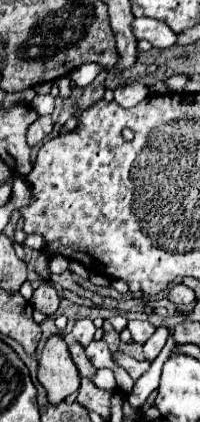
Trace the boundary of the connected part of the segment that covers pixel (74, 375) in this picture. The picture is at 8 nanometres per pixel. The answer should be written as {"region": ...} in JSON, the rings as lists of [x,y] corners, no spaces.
{"region":[[[60,333],[52,335],[46,341],[38,363],[38,381],[48,391],[50,403],[64,401],[70,393],[74,393],[80,387],[80,373]]]}

